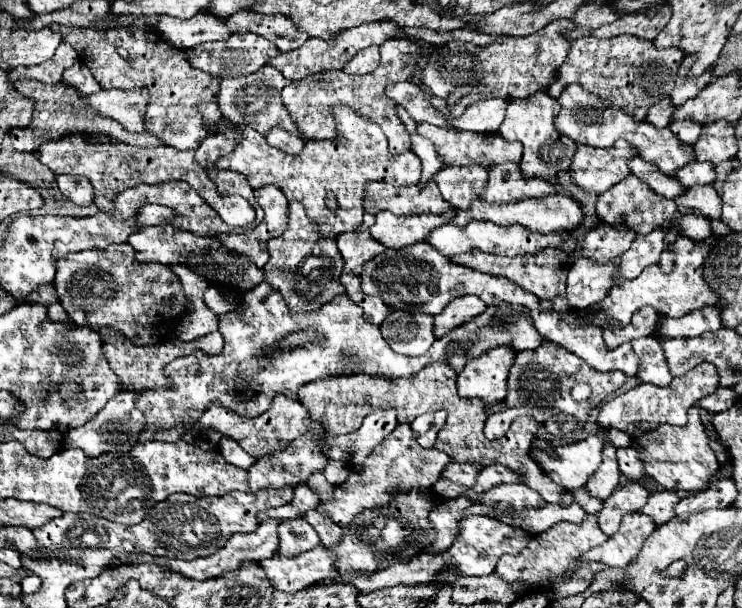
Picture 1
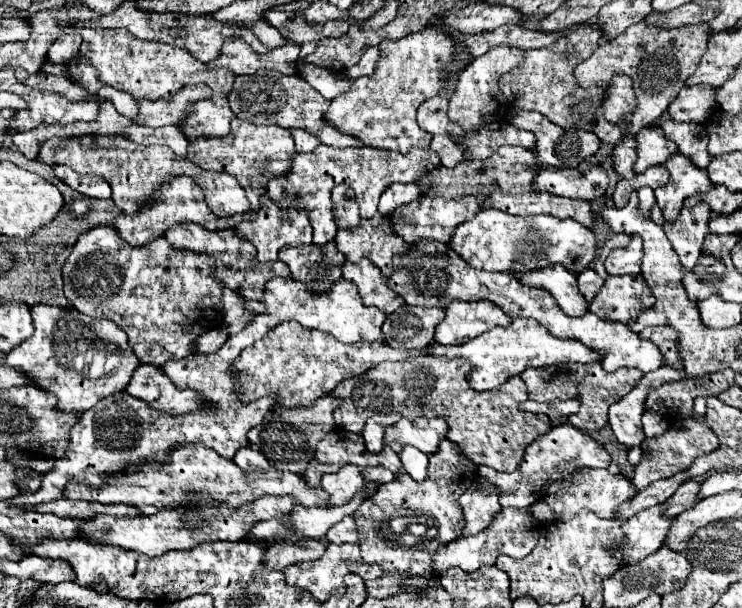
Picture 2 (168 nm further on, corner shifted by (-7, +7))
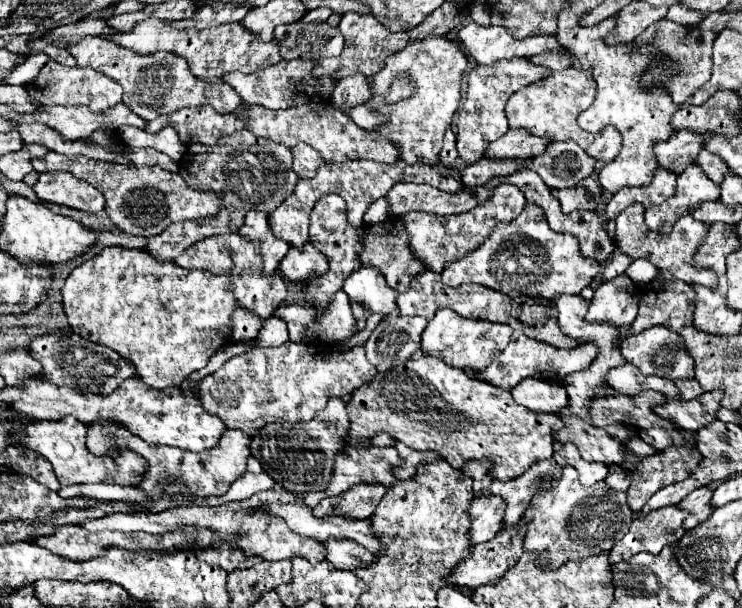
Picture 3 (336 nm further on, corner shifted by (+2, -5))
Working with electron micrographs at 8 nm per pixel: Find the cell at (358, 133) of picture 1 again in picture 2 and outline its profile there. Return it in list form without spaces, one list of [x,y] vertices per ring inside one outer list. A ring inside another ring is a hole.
[[[320,144],[310,154],[294,152],[292,166],[286,174],[268,182],[266,194],[280,206],[298,206],[304,208],[310,216],[314,228],[314,244],[326,244],[336,236],[336,222],[330,210],[330,192],[336,184],[348,184],[356,192],[356,202],[360,206],[362,218],[372,218],[376,214],[380,194],[394,182],[416,182],[422,174],[440,166],[440,158],[430,148],[412,148],[408,154],[394,150],[378,150],[366,146],[350,148],[332,148]],[[292,196],[300,196],[300,202],[292,202]]]

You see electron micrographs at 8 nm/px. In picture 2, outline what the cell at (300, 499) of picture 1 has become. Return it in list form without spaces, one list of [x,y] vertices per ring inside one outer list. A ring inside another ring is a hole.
[[[346,466],[340,468],[336,474],[322,476],[322,490],[328,494],[328,506],[346,504],[364,484],[360,476],[360,466]]]

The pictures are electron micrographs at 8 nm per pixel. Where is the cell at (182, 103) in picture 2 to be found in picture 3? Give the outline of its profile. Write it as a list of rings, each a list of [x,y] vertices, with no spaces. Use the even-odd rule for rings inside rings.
[[[193,106],[181,108],[171,114],[161,114],[153,122],[149,122],[147,130],[159,132],[165,126],[173,126],[183,144],[215,144],[221,136],[231,135],[237,130],[247,130],[247,122],[243,122],[237,112],[219,114],[213,106]]]

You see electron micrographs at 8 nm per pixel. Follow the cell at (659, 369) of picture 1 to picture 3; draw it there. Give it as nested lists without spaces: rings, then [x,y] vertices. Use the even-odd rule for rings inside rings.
[[[653,326],[645,332],[633,334],[621,342],[621,354],[627,362],[637,366],[645,376],[661,376],[669,380],[691,380],[693,378],[693,358],[685,350],[681,336],[665,326]]]

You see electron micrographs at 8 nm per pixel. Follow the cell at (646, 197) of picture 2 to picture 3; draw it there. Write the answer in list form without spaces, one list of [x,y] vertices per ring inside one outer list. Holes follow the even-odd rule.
[[[633,204],[617,216],[615,224],[617,224],[615,226],[615,242],[623,254],[629,254],[631,258],[645,258],[651,264],[655,264],[657,268],[671,272],[675,278],[683,280],[685,284],[691,284],[691,286],[699,284],[699,286],[707,286],[707,288],[717,288],[717,274],[715,272],[693,266],[693,256],[695,256],[697,248],[701,246],[701,240],[705,240],[705,232],[707,232],[707,226],[697,222],[693,216],[681,216],[675,222],[673,232],[667,236],[661,236],[661,234],[651,232],[647,228],[643,206]]]

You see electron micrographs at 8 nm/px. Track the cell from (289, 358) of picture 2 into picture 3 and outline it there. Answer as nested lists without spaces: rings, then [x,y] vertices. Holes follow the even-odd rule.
[[[285,342],[277,348],[251,348],[229,358],[215,374],[199,382],[197,398],[209,414],[219,416],[229,428],[253,436],[269,422],[309,422],[333,396],[349,398],[353,390],[369,384],[377,374],[367,362],[365,348],[329,352],[313,344]]]

